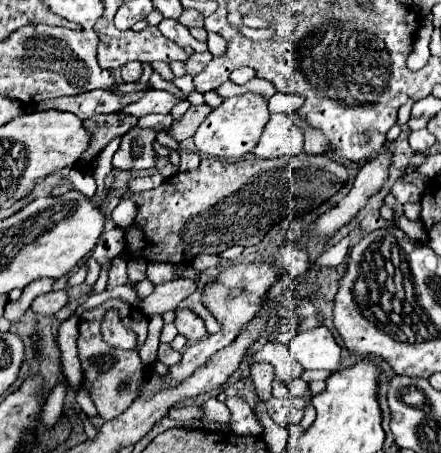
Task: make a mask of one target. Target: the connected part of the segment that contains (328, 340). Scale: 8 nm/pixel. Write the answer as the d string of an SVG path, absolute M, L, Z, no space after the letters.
M324 324L308 332L298 332L290 342L290 352L298 364L306 370L328 370L334 372L342 360L342 348L336 344L334 334Z

